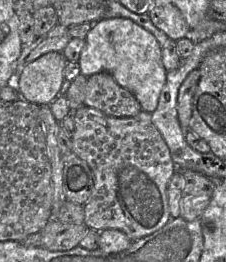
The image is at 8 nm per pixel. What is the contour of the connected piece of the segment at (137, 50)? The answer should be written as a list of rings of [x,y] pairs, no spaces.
[[[115,17],[99,20],[91,26],[78,64],[85,77],[107,72],[116,82],[130,91],[142,111],[152,113],[166,83],[167,71],[162,61],[162,49],[152,33],[130,19]]]

